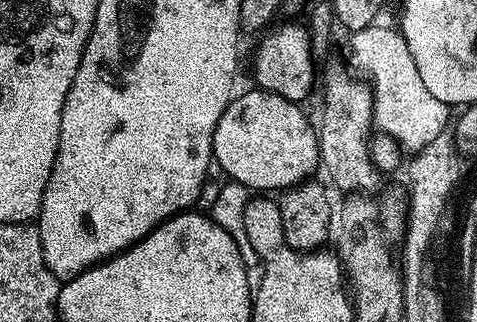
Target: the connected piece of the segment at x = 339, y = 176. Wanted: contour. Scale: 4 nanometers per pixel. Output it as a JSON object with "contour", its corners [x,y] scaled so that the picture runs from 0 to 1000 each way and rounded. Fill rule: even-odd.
{"contour":[[[698,177],[683,186],[681,227],[673,233],[673,276],[677,264],[677,332],[669,363],[669,388],[665,376],[662,425],[667,432],[667,475],[671,522],[675,534],[683,534],[688,550],[698,562],[700,575],[723,593],[721,599],[782,599],[792,581],[801,540],[774,488],[774,435],[782,413],[780,370],[780,289],[776,267],[753,248],[730,211]]]}

